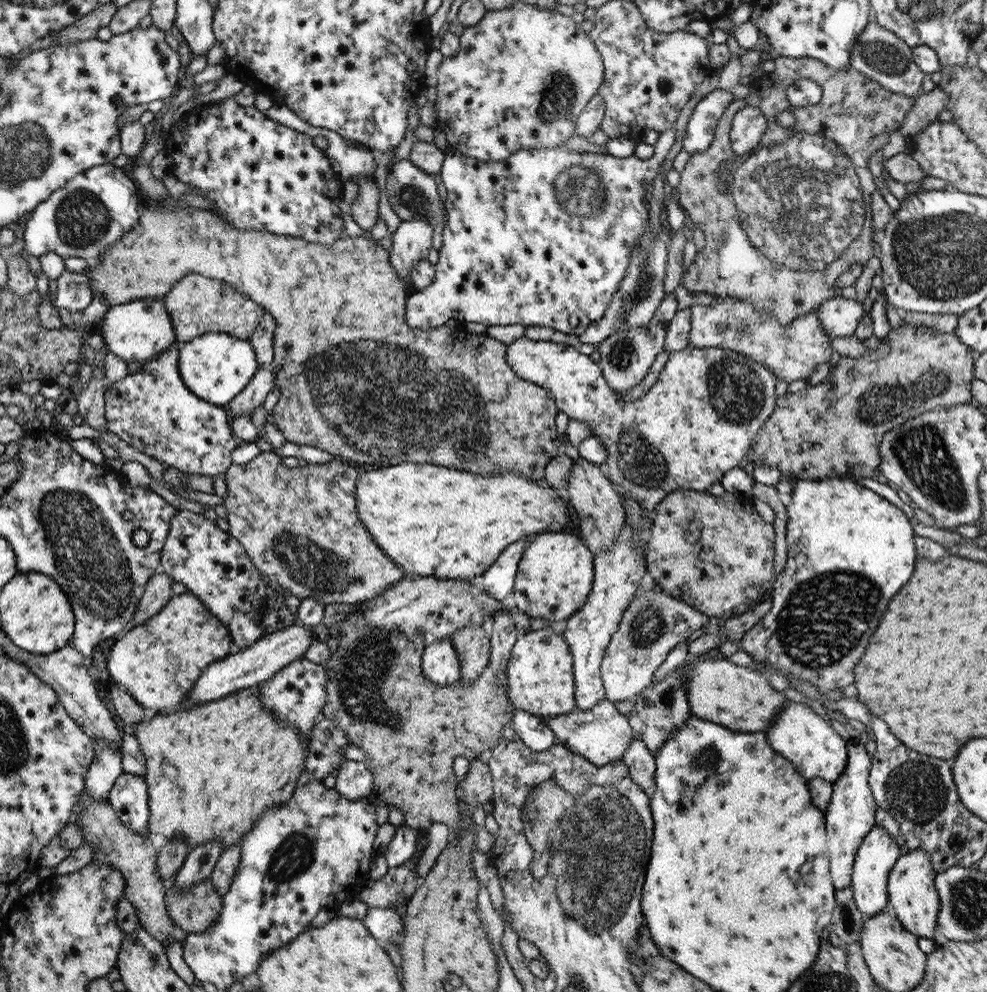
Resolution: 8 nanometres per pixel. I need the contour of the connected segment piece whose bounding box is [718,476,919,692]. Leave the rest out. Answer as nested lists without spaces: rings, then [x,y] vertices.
[[[838,476],[833,479],[818,478],[818,479],[799,479],[796,487],[791,492],[791,502],[787,510],[787,524],[786,524],[786,544],[787,544],[787,560],[784,570],[780,573],[778,578],[775,578],[772,586],[772,607],[770,611],[756,623],[745,636],[742,636],[740,642],[732,642],[729,639],[722,641],[719,644],[719,651],[731,659],[739,649],[746,651],[751,657],[758,662],[766,662],[778,670],[782,670],[784,674],[792,674],[800,680],[808,680],[812,686],[815,686],[821,692],[828,690],[843,689],[848,684],[854,682],[854,666],[858,664],[860,656],[864,654],[864,648],[872,636],[872,632],[876,630],[890,598],[894,598],[894,594],[910,580],[914,564],[919,559],[914,547],[914,529],[908,519],[908,516],[892,502],[886,498],[878,495],[868,487],[864,487],[856,483],[850,478],[839,478]]]

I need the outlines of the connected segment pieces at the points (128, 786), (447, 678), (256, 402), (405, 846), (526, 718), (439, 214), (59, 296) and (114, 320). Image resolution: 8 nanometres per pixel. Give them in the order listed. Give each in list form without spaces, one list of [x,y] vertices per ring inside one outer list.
[[[123,772],[108,792],[108,802],[117,812],[118,819],[134,834],[148,838],[151,808],[149,807],[148,784],[141,777]]]
[[[450,638],[436,639],[425,646],[422,673],[438,685],[451,685],[460,679],[460,659]]]
[[[264,365],[254,373],[246,388],[228,404],[228,410],[234,414],[234,418],[242,416],[252,416],[256,407],[263,405],[267,394],[276,386],[274,371],[269,366]]]
[[[406,825],[397,826],[396,836],[392,838],[392,842],[382,852],[388,868],[398,868],[398,866],[402,866],[402,864],[411,860],[416,851],[420,834],[421,832]]]
[[[518,709],[514,711],[511,721],[520,741],[534,753],[546,752],[556,744],[554,732],[546,726],[540,716]]]
[[[408,158],[392,164],[386,176],[386,194],[394,212],[400,220],[424,217],[432,226],[436,223],[448,222],[448,210],[444,206],[445,200],[440,197],[434,176],[420,170]]]
[[[83,271],[81,274],[68,272],[62,274],[56,282],[56,307],[67,309],[70,313],[83,312],[93,300],[91,288],[91,276],[89,272]]]
[[[135,301],[111,306],[103,317],[102,337],[110,353],[129,362],[147,363],[177,341],[173,319],[162,301]]]

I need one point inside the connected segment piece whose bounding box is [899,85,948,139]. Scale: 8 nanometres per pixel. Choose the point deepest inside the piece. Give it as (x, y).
(927, 106)

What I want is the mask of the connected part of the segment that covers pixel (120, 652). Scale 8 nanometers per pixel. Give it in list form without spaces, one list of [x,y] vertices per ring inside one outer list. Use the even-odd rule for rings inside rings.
[[[186,592],[174,595],[170,602],[148,621],[136,624],[127,633],[123,632],[111,647],[107,668],[117,686],[128,691],[144,708],[154,708],[162,710],[160,714],[170,714],[174,712],[176,704],[182,704],[186,699],[188,690],[192,688],[192,682],[198,680],[204,668],[216,660],[229,656],[232,645],[230,629],[214,613],[210,613],[201,598],[192,592]]]

